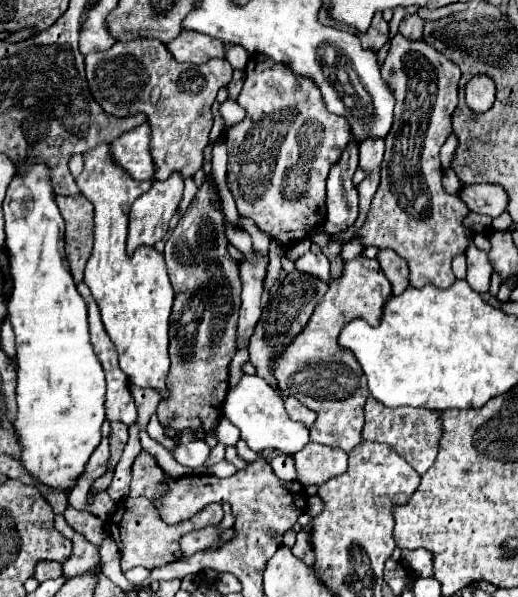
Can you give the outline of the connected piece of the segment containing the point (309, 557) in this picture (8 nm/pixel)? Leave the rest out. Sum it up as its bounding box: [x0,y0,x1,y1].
[293,528,315,564]

